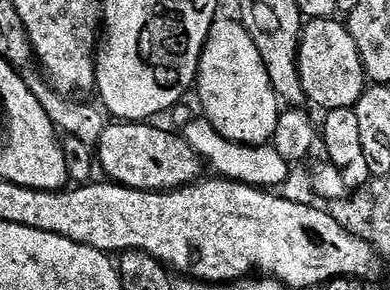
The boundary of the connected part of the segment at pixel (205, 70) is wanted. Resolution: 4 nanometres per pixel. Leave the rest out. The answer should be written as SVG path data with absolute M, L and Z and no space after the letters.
M215 20L214 26L210 28L210 34L202 48L202 58L198 64L198 75L196 78L196 93L202 100L202 109L205 120L216 127L224 139L235 141L238 145L265 145L273 142L278 114L280 112L280 98L278 92L272 87L268 79L268 71L264 67L264 59L252 39L252 35L246 30L241 20L222 21Z

